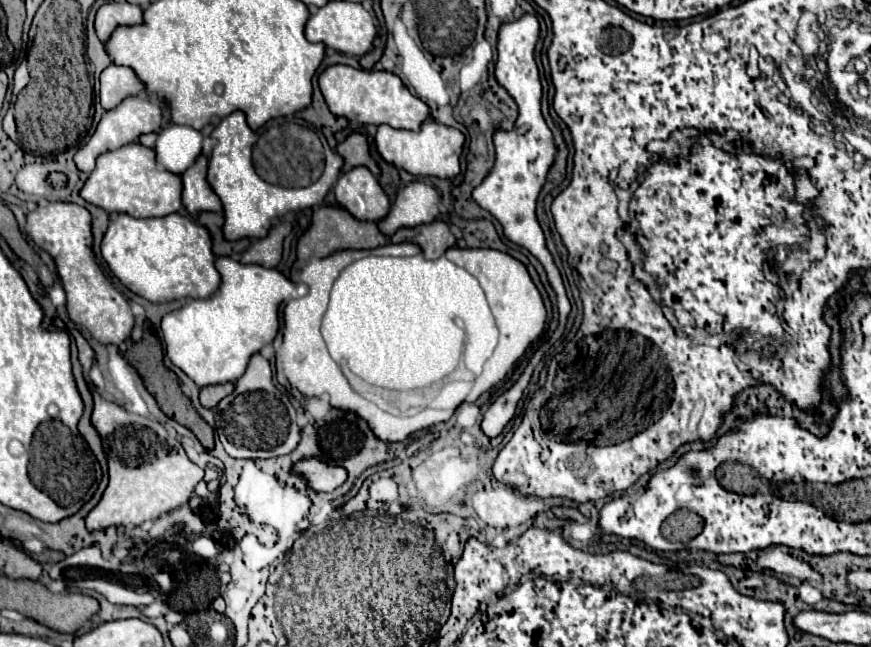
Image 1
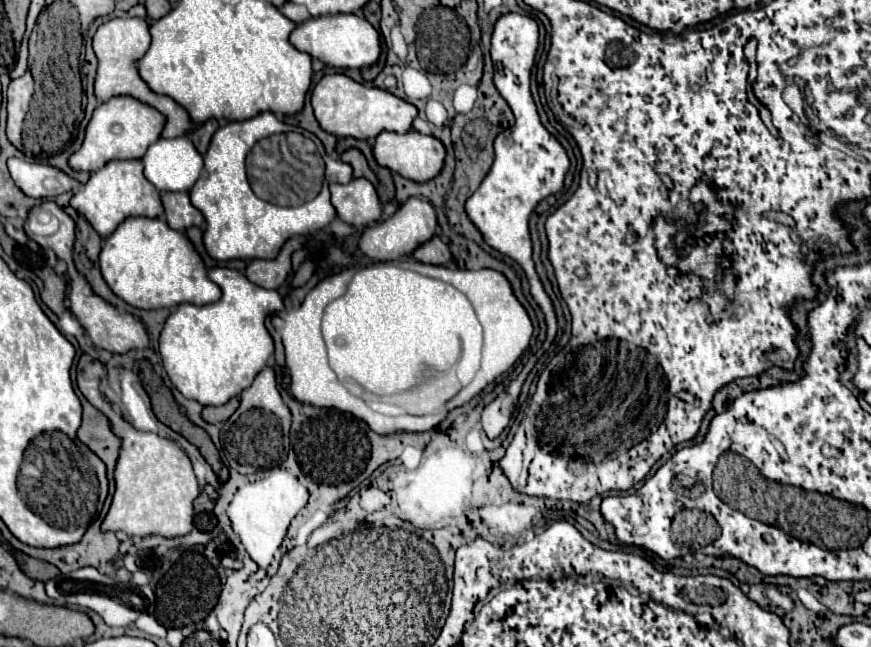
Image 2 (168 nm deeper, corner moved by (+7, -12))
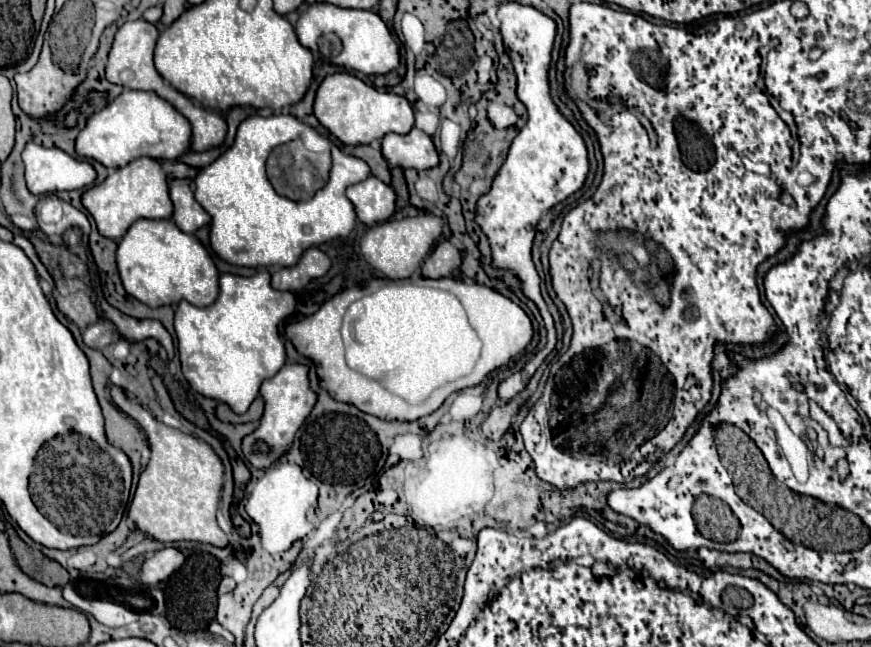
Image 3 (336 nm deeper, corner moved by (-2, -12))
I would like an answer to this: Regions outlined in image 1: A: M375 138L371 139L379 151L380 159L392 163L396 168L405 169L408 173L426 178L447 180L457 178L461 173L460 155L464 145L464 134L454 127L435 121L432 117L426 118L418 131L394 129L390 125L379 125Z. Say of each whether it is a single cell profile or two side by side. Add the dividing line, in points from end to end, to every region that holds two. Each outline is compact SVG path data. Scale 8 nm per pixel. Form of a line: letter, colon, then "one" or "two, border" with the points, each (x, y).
A: one

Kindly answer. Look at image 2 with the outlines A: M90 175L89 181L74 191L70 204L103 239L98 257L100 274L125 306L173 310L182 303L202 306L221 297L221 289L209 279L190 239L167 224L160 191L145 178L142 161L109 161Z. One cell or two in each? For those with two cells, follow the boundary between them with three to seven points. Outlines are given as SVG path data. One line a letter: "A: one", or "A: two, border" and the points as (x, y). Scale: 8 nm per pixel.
A: two, border (164, 218), (138, 215), (129, 216), (111, 234), (103, 239)

